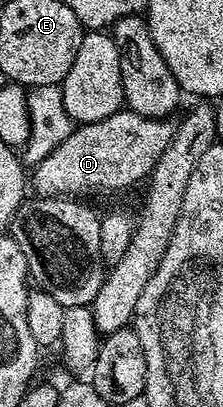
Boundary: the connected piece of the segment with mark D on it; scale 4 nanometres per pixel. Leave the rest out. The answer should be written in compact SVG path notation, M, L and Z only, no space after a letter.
M128 108L117 110L99 122L75 125L73 132L32 170L32 190L43 198L86 196L93 190L126 190L133 182L149 179L164 148L174 139L173 121L145 118Z

